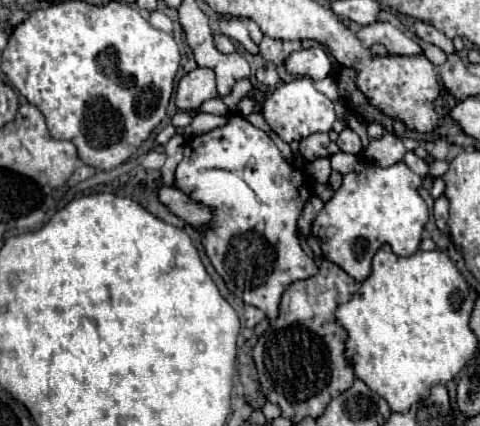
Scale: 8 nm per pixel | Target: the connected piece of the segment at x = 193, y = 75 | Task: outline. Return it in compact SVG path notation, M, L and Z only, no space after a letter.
M196 68L188 72L176 90L176 106L180 110L196 110L202 102L218 96L214 72L210 68Z

